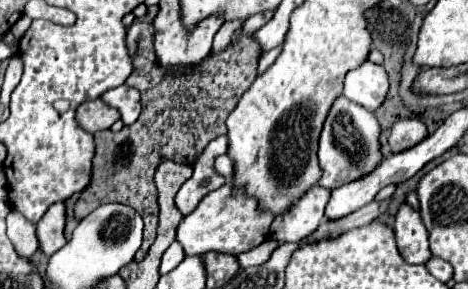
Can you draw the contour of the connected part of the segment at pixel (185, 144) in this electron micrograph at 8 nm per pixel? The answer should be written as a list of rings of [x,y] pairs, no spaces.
[[[135,21],[127,29],[125,43],[133,61],[133,73],[125,83],[141,93],[143,111],[133,125],[123,127],[119,133],[107,129],[93,135],[95,157],[91,179],[77,199],[73,215],[81,221],[95,207],[111,201],[131,205],[145,221],[143,245],[135,255],[135,261],[143,261],[157,237],[159,225],[159,201],[153,181],[157,161],[161,157],[169,157],[177,163],[193,163],[213,139],[227,133],[225,119],[235,109],[239,97],[253,85],[259,53],[257,45],[253,45],[253,37],[237,35],[233,45],[229,45],[229,51],[219,53],[217,57],[209,55],[199,67],[163,69],[155,61],[153,27],[151,23],[141,21]]]

